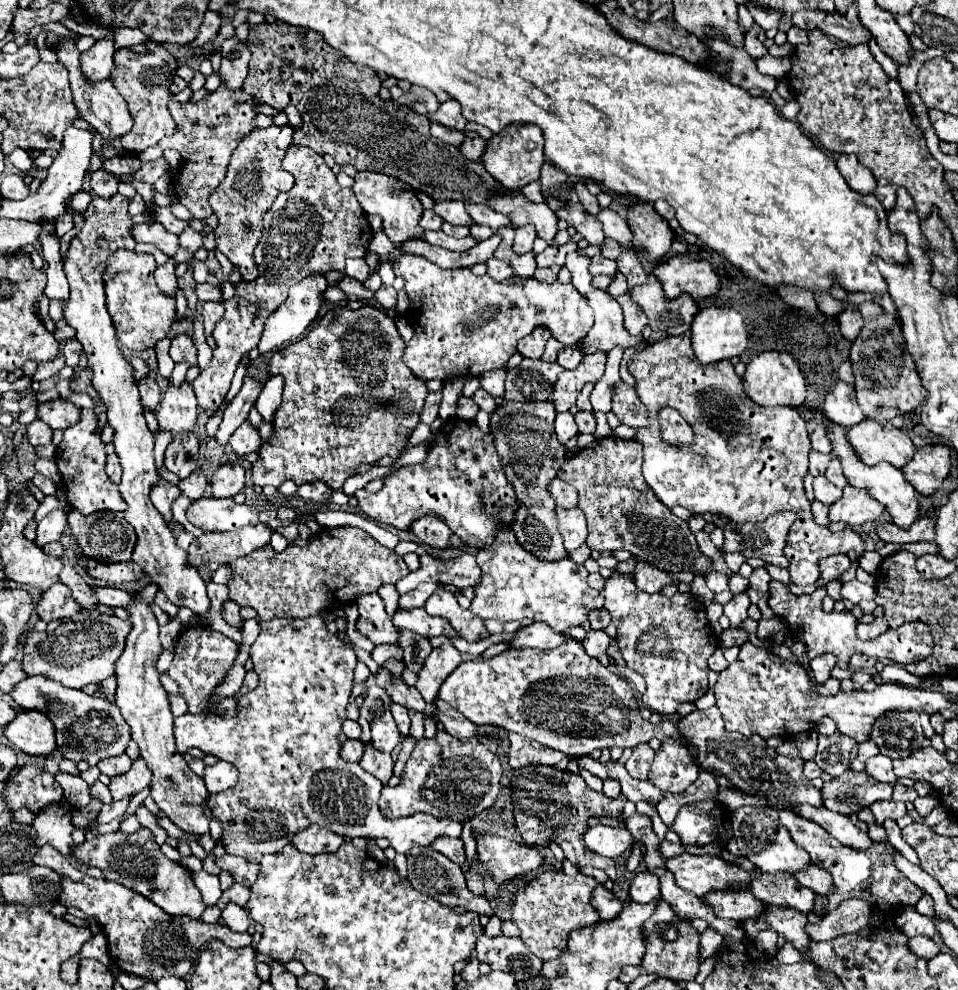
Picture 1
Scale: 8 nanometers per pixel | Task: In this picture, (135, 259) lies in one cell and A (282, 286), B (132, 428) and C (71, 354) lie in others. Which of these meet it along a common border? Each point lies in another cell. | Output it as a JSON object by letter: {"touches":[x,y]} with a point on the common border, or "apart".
{"A":"apart","B":{"touches":[105,298]},"C":"apart"}

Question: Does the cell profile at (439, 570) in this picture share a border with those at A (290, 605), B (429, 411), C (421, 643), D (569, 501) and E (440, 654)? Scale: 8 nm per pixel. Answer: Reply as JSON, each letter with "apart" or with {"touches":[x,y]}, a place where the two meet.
{"A":{"touches":[403,577]},"B":"apart","C":"apart","D":"apart","E":"apart"}

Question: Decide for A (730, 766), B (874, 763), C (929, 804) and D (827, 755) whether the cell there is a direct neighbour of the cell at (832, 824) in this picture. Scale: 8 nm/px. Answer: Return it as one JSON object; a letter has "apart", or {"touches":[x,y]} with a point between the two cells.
{"A":{"touches":[808,804]},"B":"apart","C":"apart","D":"apart"}

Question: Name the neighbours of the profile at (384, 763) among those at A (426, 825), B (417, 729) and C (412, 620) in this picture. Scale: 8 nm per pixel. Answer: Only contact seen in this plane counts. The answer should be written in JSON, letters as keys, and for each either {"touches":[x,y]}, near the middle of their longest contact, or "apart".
{"A":{"touches":[371,774]},"B":"apart","C":"apart"}

